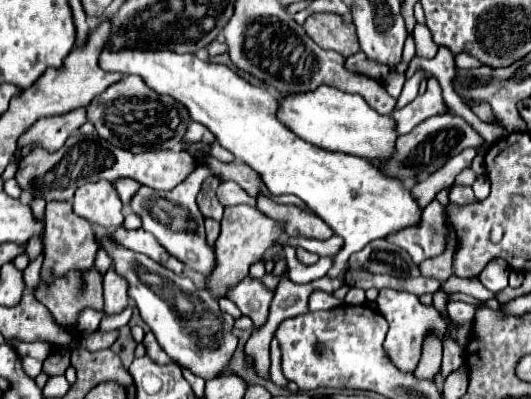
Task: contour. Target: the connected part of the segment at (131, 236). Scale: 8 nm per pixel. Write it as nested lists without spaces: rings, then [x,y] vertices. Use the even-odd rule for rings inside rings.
[[[117,228],[117,230],[113,232],[113,238],[115,238],[119,244],[123,244],[125,248],[129,248],[129,250],[133,250],[133,252],[147,254],[149,258],[153,258],[153,260],[159,262],[161,266],[173,270],[175,274],[181,274],[181,268],[183,268],[181,260],[177,260],[175,256],[169,256],[169,252],[165,252],[165,248],[161,248],[161,244],[157,244],[157,240],[155,240],[149,232],[145,232],[145,230],[141,230],[141,228],[137,228],[137,230]]]

